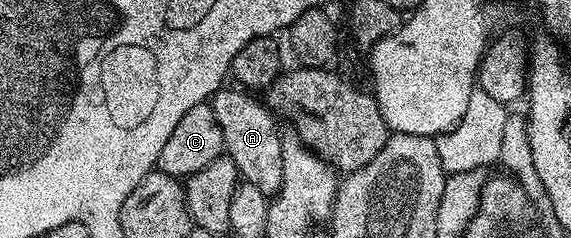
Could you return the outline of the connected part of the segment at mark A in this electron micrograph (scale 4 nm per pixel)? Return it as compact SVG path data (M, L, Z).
M224 87L214 94L209 104L221 128L224 152L233 159L240 178L260 188L262 194L272 197L281 185L282 136L277 133L274 114L266 104L253 97L256 96L240 88Z

